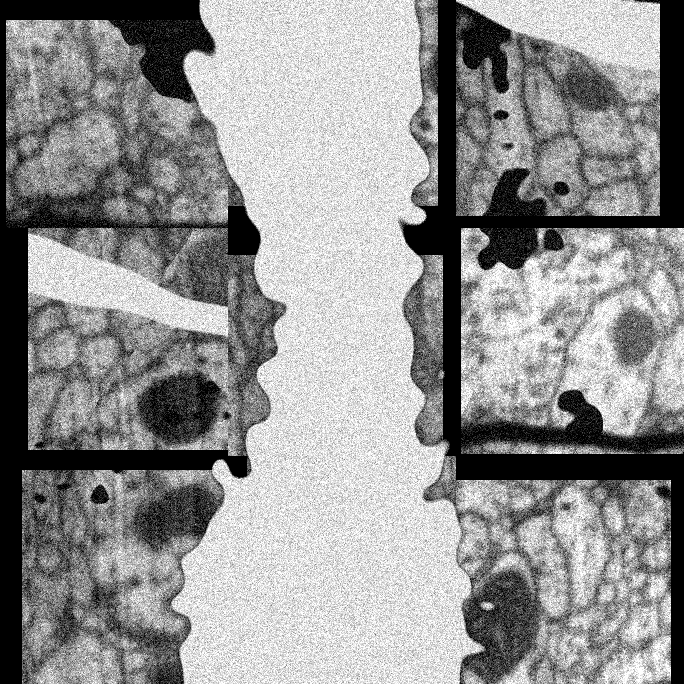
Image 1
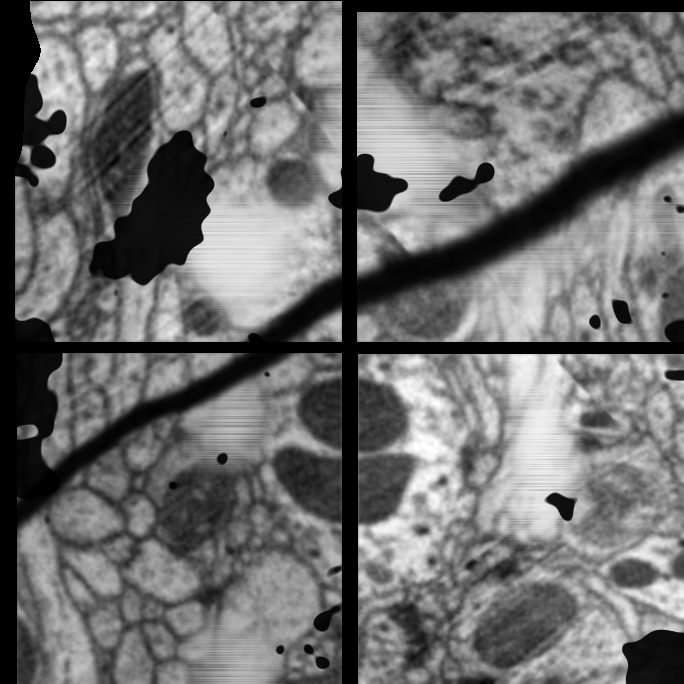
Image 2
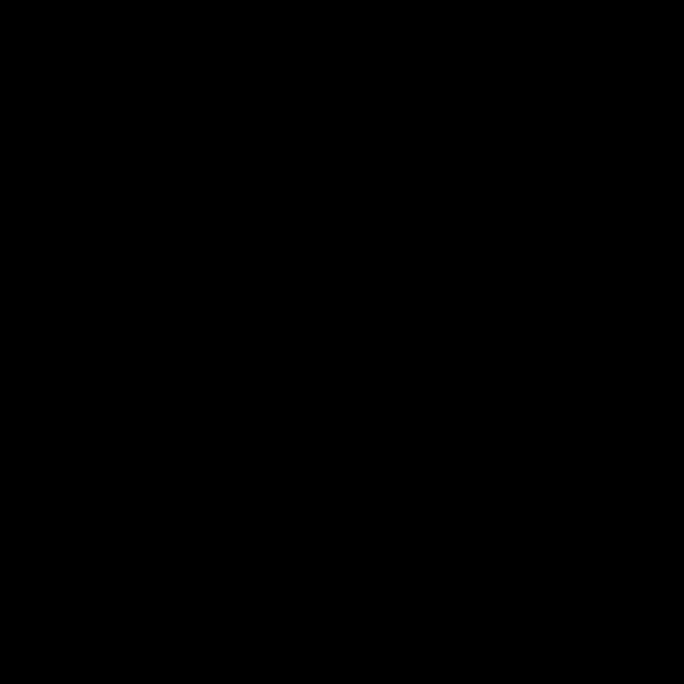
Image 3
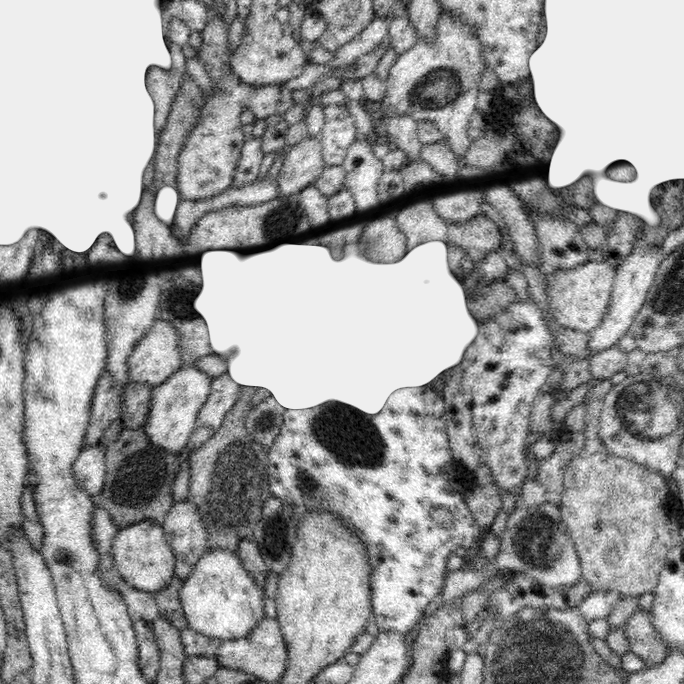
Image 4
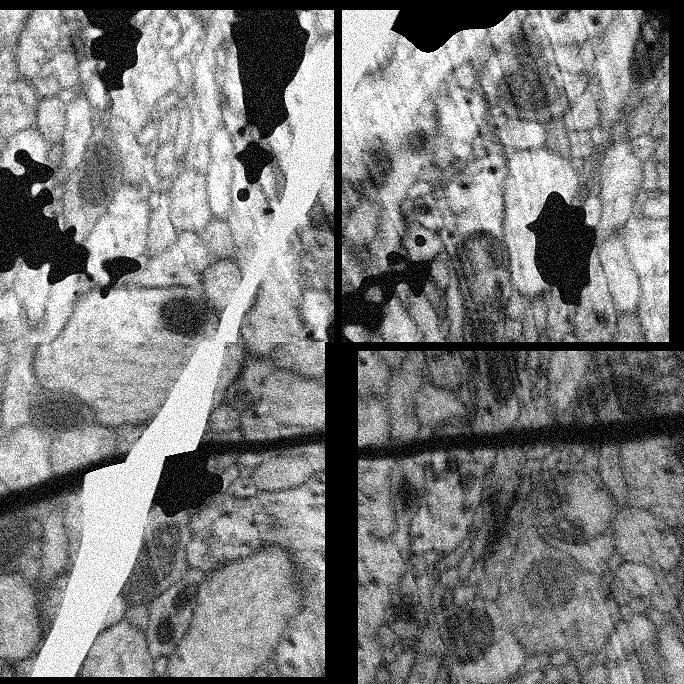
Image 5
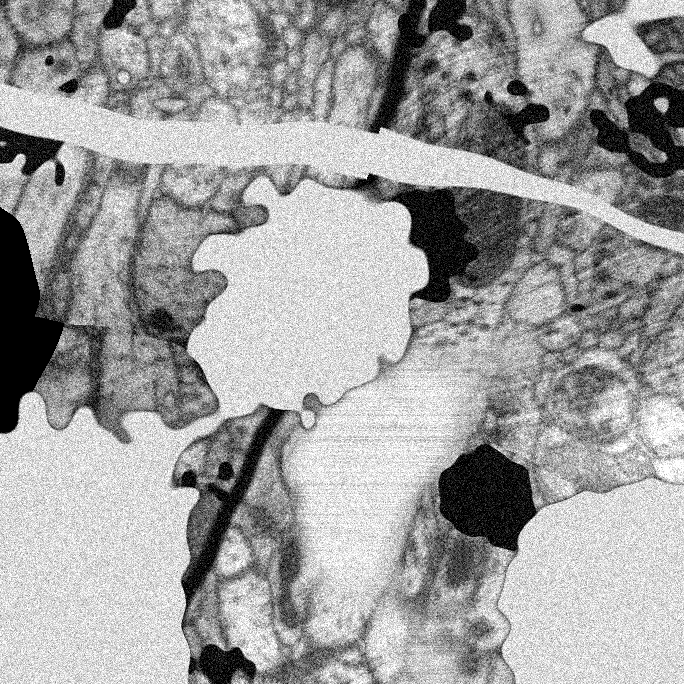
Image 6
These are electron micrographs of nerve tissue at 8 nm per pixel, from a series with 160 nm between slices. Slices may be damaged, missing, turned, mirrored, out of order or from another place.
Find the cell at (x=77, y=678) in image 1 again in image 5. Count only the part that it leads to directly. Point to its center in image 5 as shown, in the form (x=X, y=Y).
(x=244, y=601)

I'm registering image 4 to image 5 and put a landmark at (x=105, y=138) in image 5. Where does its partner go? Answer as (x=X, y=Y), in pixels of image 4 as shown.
(x=198, y=67)

